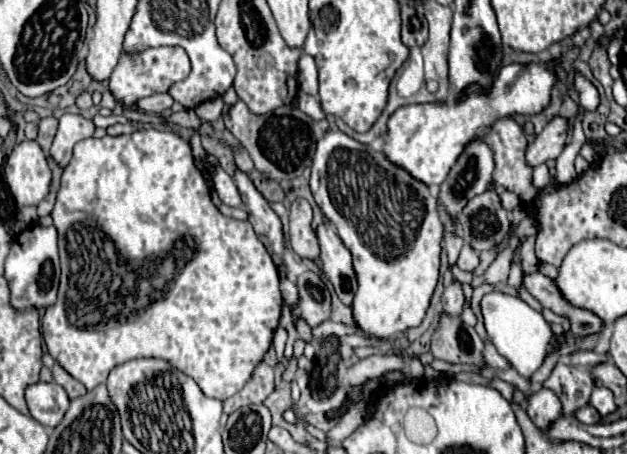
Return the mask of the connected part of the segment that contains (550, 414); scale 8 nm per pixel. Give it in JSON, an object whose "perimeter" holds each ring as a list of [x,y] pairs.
{"perimeter":[[[538,389],[526,405],[526,411],[532,419],[532,423],[540,429],[540,431],[548,431],[552,427],[552,423],[556,419],[560,419],[562,415],[562,405],[558,401],[558,397],[554,393],[550,393],[550,389]]]}

